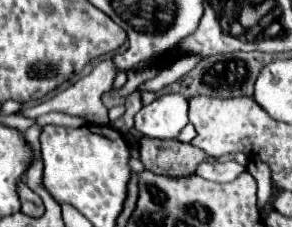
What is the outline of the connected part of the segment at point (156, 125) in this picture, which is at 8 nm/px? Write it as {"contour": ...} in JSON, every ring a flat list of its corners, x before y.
{"contour":[[173,92,143,106,135,116,135,130,149,138,175,138,187,122,187,100]]}

